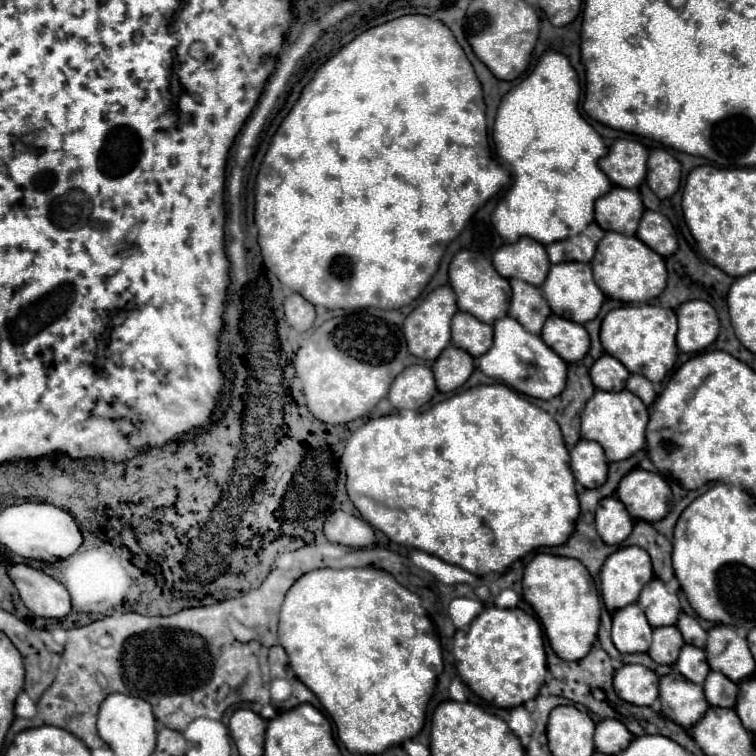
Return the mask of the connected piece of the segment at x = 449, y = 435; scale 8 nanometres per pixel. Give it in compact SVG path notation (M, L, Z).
M500 383L478 385L472 389L460 391L454 397L432 405L426 411L404 409L404 411L398 411L392 415L370 419L368 423L364 423L360 429L356 429L350 435L340 461L346 467L346 475L348 475L348 481L346 481L348 497L354 503L354 507L360 511L360 515L366 521L370 521L370 525L374 529L380 529L390 541L394 541L398 545L426 551L430 555L440 557L446 563L466 569L478 577L482 577L486 573L504 573L514 561L522 559L526 553L530 553L538 547L564 545L568 541L568 537L574 533L576 519L580 515L580 505L578 505L578 497L576 497L576 489L574 489L574 475L570 473L570 463L568 463L570 457L568 457L568 449L564 445L564 437L562 437L558 423L546 411L538 409L530 401L522 399L516 391L512 391Z

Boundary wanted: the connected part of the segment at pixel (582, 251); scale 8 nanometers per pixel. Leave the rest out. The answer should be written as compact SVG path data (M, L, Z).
M592 223L588 225L578 237L566 239L566 241L556 241L546 247L548 257L552 263L564 263L564 261L584 261L588 263L594 257L596 245L602 239L604 231Z

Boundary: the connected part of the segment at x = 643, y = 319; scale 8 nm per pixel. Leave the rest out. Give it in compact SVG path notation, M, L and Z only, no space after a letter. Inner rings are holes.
M624 305L612 309L602 321L600 341L604 351L612 357L618 357L618 361L622 361L630 373L644 375L652 383L664 381L664 377L672 371L678 353L676 315L672 309L658 305Z

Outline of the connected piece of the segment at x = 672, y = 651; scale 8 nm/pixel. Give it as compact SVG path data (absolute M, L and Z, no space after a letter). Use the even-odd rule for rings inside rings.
M674 625L654 629L654 641L648 649L648 655L660 665L674 665L682 645L684 645L682 633L678 633L678 629Z

